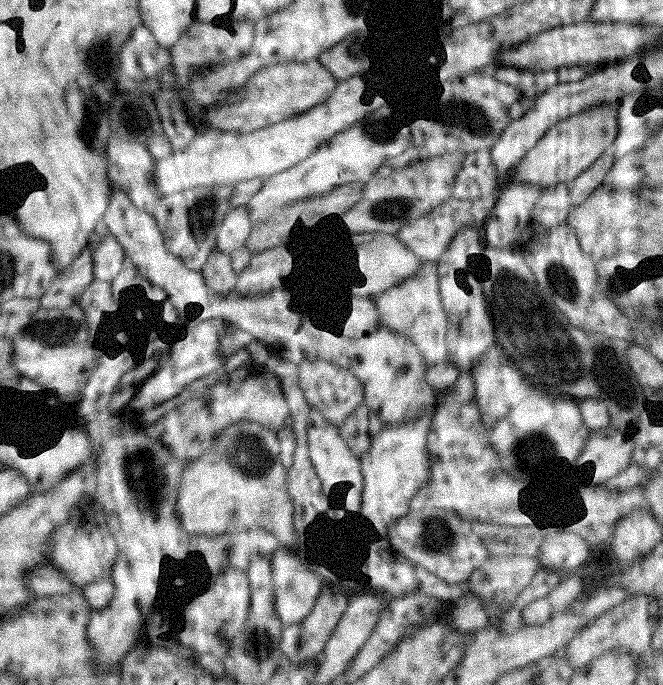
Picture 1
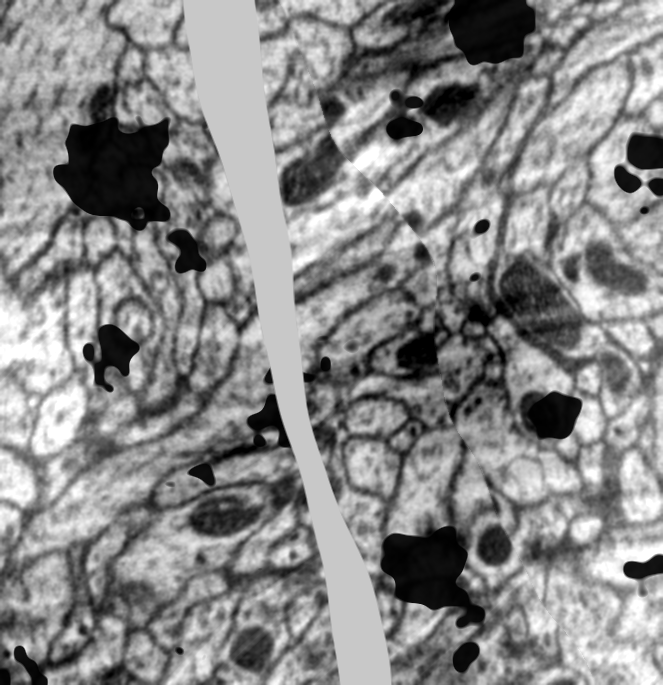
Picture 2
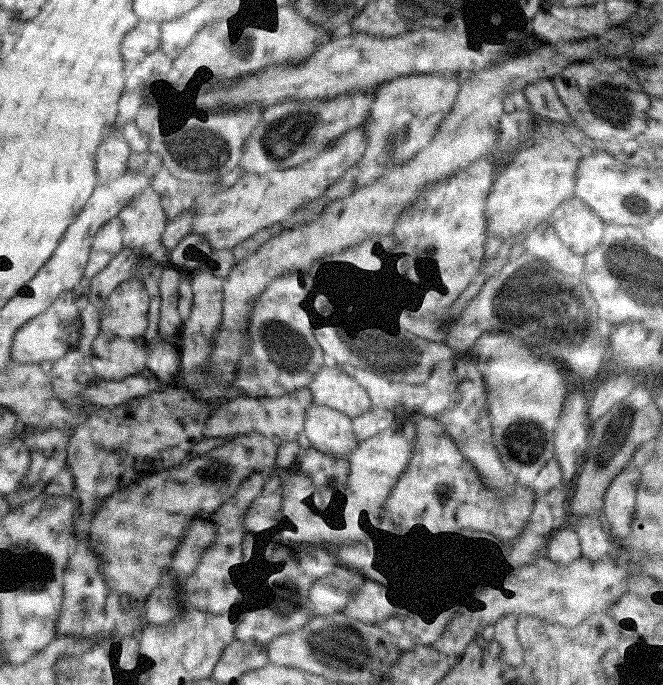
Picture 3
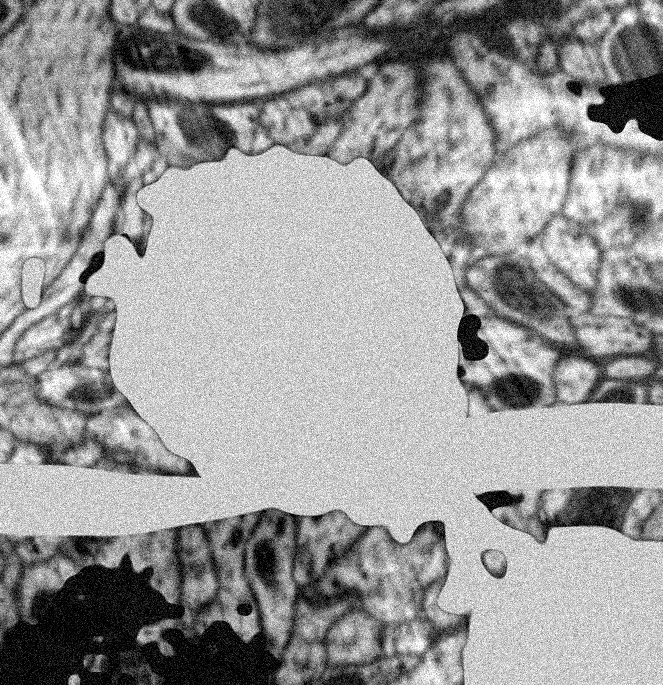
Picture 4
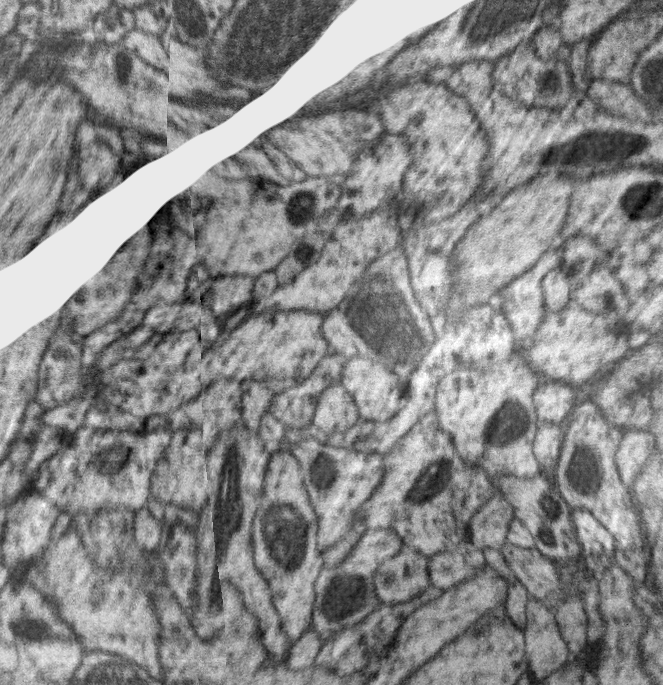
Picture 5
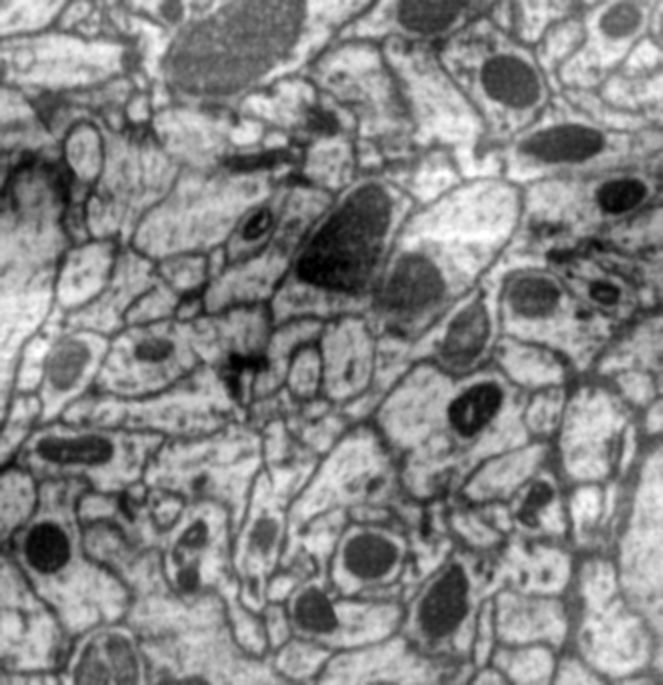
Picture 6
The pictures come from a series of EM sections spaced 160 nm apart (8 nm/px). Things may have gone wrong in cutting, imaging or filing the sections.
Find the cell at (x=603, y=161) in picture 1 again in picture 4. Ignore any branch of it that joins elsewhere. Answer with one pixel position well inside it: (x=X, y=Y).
(x=640, y=53)

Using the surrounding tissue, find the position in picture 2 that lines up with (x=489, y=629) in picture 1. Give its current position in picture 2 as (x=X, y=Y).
(x=525, y=645)

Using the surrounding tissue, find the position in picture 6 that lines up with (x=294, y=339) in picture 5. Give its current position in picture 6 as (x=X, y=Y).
(x=260, y=317)

